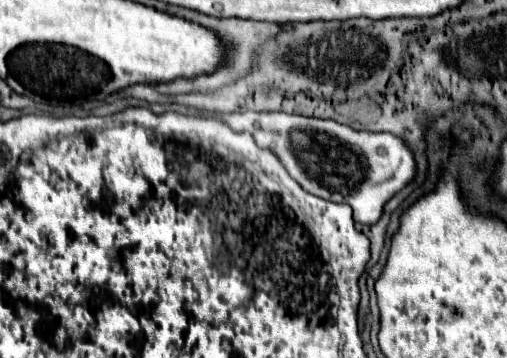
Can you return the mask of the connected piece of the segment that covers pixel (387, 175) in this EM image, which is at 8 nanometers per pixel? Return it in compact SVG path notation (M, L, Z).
M246 111L220 117L232 129L252 133L260 147L272 149L306 191L334 203L348 203L358 223L376 223L382 217L384 205L416 177L416 159L410 145L392 133L356 131L332 119L290 115L284 111Z

